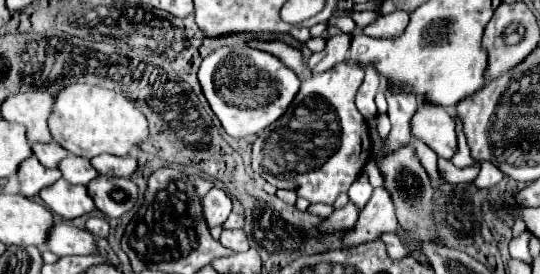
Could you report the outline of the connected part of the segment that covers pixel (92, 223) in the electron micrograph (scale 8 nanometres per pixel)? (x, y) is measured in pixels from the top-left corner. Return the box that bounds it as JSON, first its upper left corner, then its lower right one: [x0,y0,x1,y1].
[85,217,109,237]

